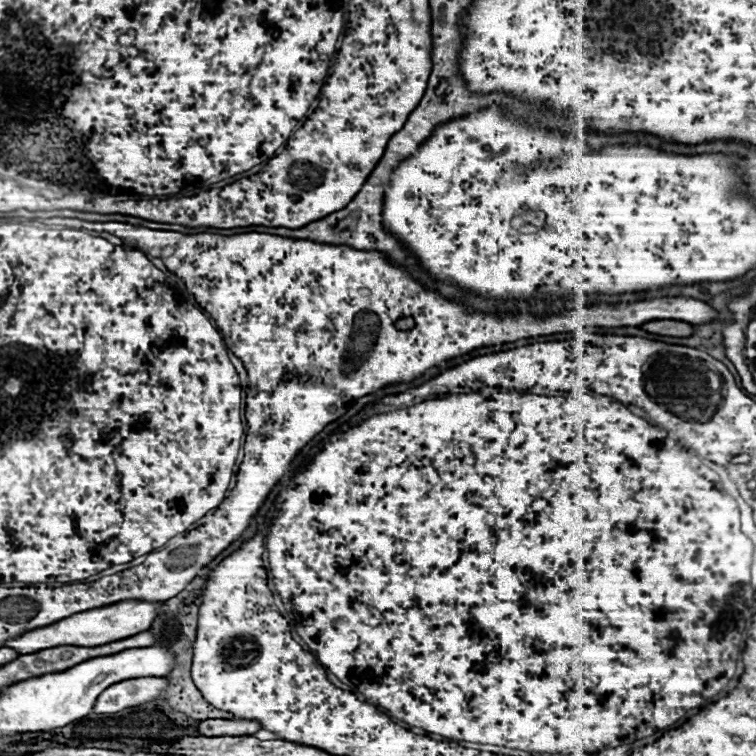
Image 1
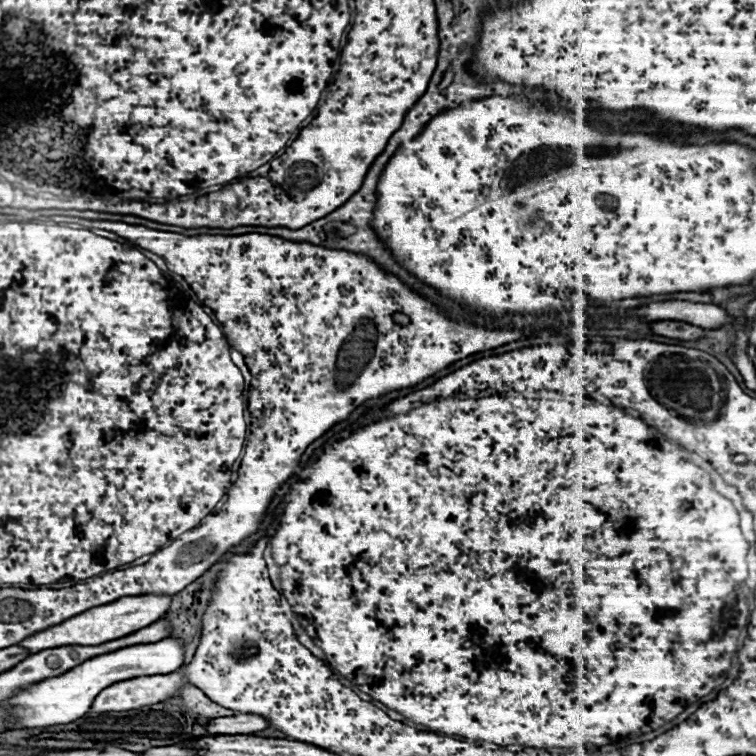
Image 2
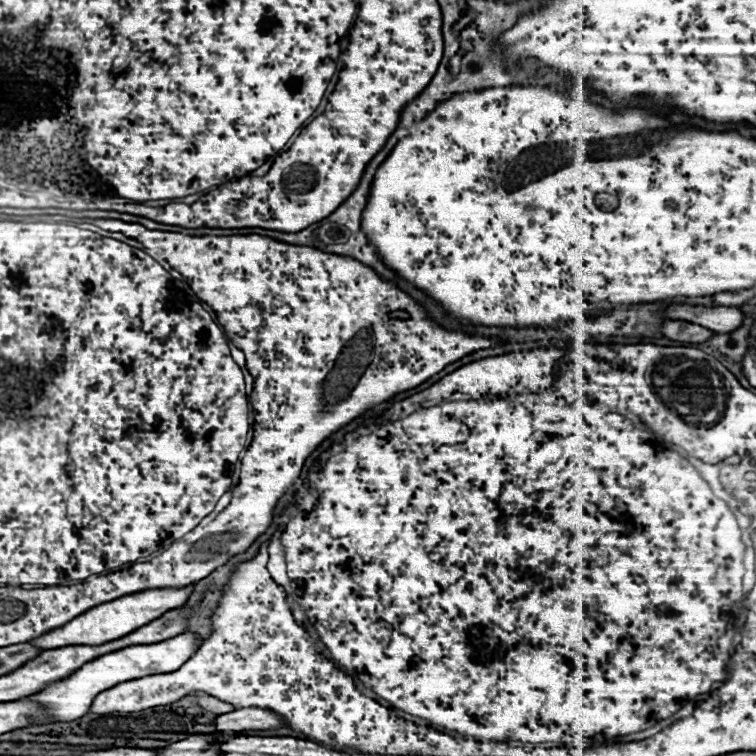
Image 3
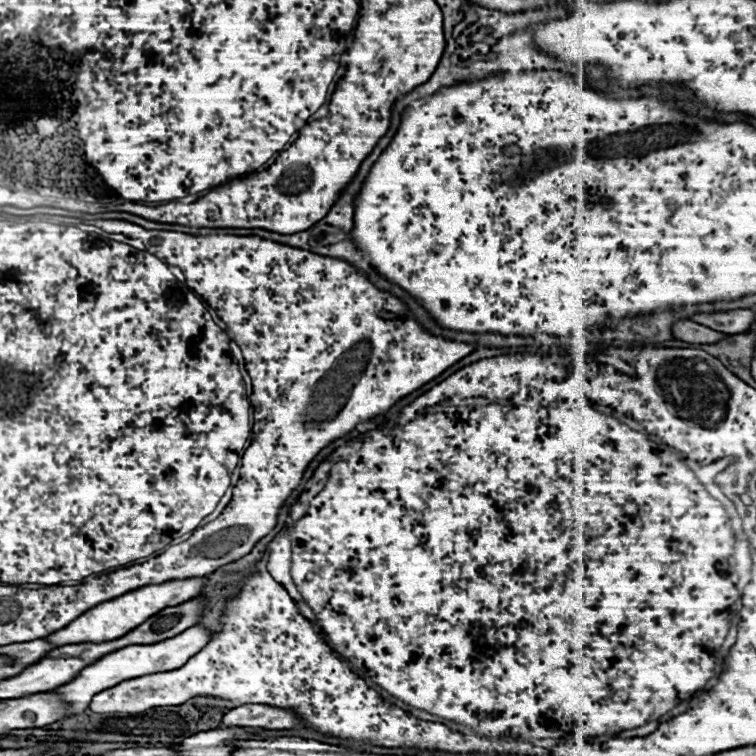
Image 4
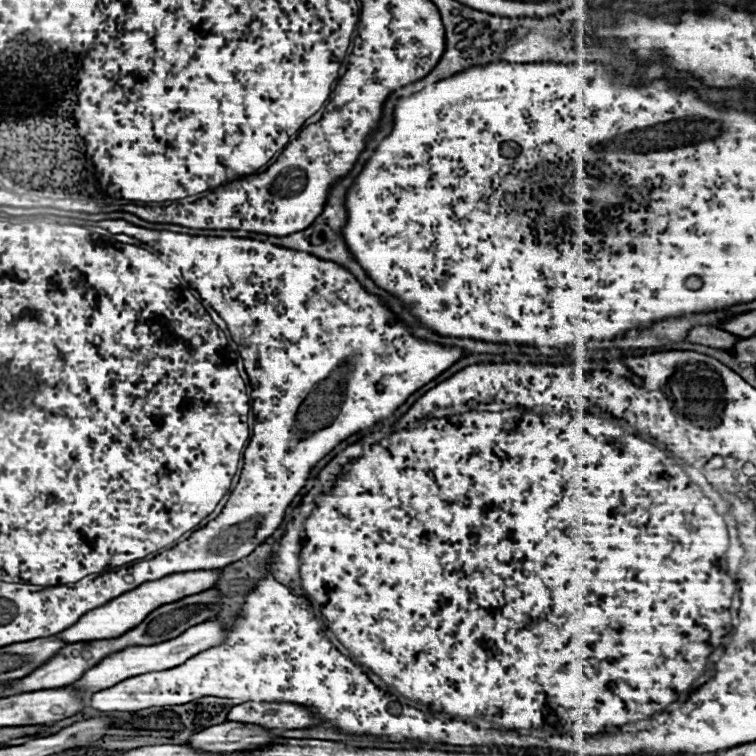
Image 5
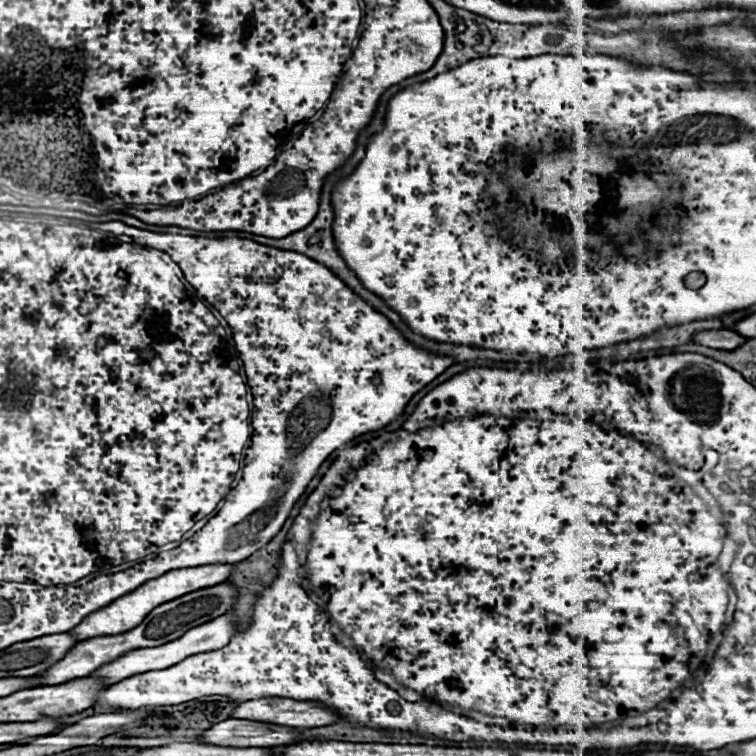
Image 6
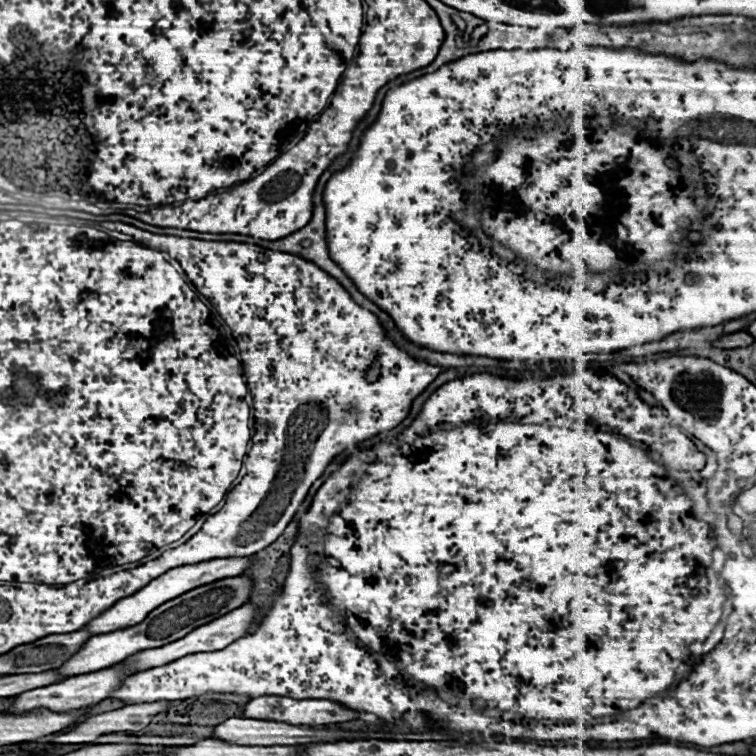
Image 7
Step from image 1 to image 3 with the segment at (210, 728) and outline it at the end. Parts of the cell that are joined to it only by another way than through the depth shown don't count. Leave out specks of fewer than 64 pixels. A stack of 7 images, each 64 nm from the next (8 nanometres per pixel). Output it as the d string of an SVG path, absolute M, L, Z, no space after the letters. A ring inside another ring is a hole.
M238 708L230 714L216 718L218 732L246 732L246 730L270 730L284 726L280 714L264 708Z

